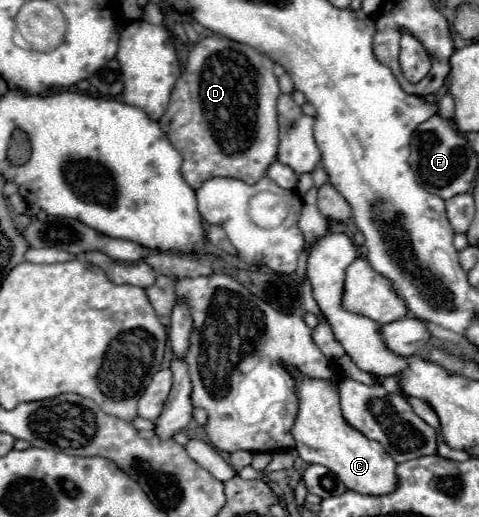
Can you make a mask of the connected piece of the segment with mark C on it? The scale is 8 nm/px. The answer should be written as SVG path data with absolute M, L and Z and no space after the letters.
M299 373L293 375L297 379L299 395L299 415L293 427L299 457L307 463L317 463L331 469L347 489L361 495L387 495L397 489L397 463L393 461L393 457L389 457L381 443L367 439L363 433L357 433L357 429L345 423L339 409L337 385L321 379L305 379Z

